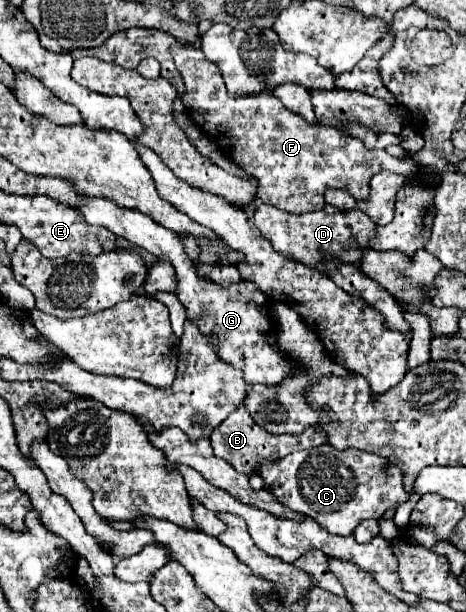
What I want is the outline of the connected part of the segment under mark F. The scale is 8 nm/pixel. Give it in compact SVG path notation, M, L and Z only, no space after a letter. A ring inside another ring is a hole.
M172 45L170 53L174 57L174 65L180 71L186 93L182 95L182 103L190 115L190 119L218 145L218 149L232 159L236 165L240 165L246 173L258 179L258 199L262 203L270 203L282 211L288 213L308 213L308 211L320 211L324 209L324 193L326 189L342 189L348 191L356 201L366 201L368 199L368 183L374 173L380 173L384 169L402 173L404 177L412 177L418 173L416 161L410 157L408 161L396 159L388 155L386 151L370 151L364 149L362 141L354 137L342 135L336 127L320 125L320 123L308 123L302 115L292 113L286 109L272 93L258 93L258 95L244 95L244 97L230 97L226 93L226 85L222 79L220 69L206 59L200 47L196 45Z

